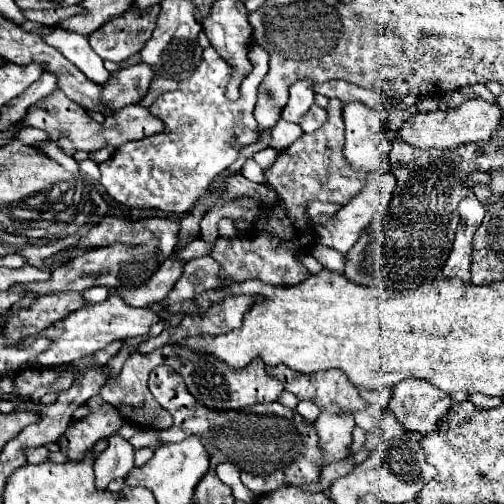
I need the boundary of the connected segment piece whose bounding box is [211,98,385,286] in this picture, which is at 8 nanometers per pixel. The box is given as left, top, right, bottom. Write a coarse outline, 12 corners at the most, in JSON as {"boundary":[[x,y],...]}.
{"boundary":[[341,102],[265,170],[279,202],[211,256],[231,282],[293,286],[305,202],[343,206],[375,174],[343,156]]}

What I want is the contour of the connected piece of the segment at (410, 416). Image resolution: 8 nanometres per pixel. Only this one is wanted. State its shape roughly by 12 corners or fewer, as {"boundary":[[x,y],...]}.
{"boundary":[[419,378],[401,380],[389,410],[403,428],[431,434],[453,406]]}

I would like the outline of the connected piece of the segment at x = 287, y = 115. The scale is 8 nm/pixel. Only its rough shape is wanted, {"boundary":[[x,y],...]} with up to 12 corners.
{"boundary":[[295,82],[281,118],[299,124],[313,106],[311,82]]}

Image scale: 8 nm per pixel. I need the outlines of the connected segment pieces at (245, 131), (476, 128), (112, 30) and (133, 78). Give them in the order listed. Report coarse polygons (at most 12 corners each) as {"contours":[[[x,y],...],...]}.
{"contours":[[[209,46],[193,76],[149,108],[165,132],[99,164],[127,208],[189,212],[259,138],[253,108],[269,54],[239,100]],[[467,100],[445,112],[411,116],[397,138],[419,148],[455,150],[489,142],[497,104]],[[133,6],[89,34],[91,48],[123,62],[151,38],[159,6]],[[145,62],[121,68],[103,86],[115,112],[147,94],[153,68]]]}

